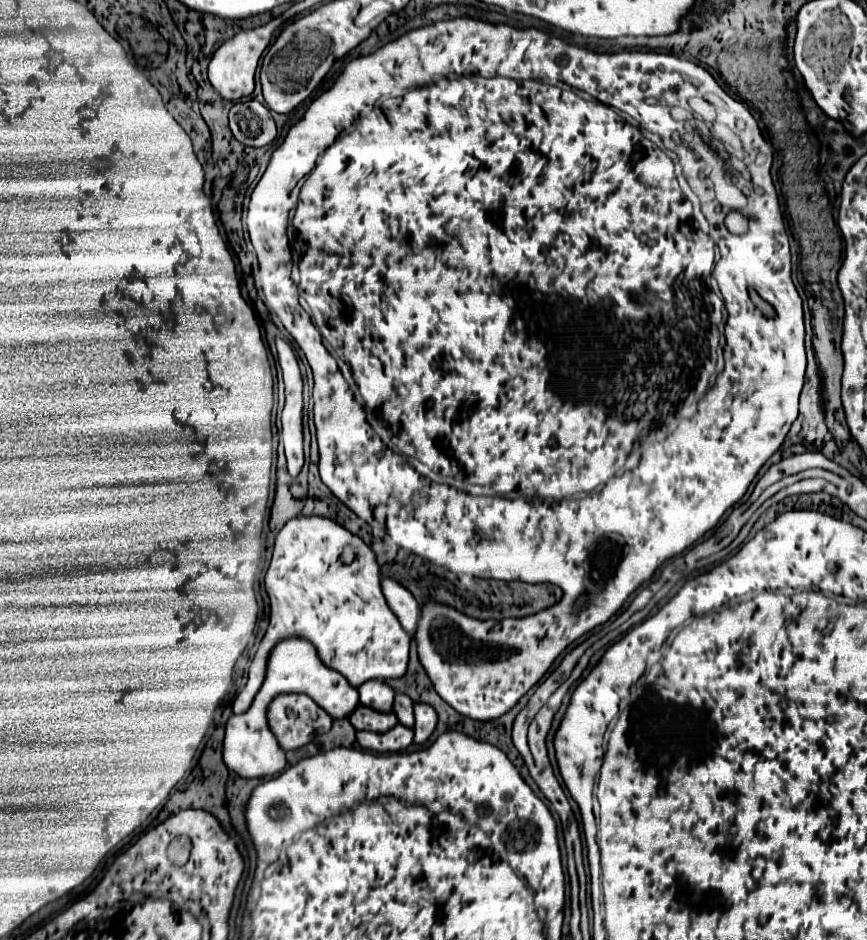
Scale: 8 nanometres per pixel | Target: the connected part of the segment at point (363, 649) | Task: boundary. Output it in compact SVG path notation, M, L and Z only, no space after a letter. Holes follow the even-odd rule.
M296 516L286 522L280 530L274 546L274 556L264 576L264 588L270 598L270 624L266 636L250 664L250 676L246 688L234 700L234 714L244 714L266 678L266 666L270 652L286 638L302 638L314 644L320 660L340 672L354 688L362 686L368 680L388 680L400 678L408 668L408 652L410 652L410 634L400 626L398 618L388 608L382 592L380 592L380 574L374 554L368 546L354 534L350 534L342 524L336 524L324 516ZM352 544L356 546L356 560L352 564L342 562L344 548Z

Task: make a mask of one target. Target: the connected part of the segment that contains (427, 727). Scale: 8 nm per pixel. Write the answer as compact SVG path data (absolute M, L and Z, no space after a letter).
M414 704L414 742L424 744L436 728L436 712L428 704Z

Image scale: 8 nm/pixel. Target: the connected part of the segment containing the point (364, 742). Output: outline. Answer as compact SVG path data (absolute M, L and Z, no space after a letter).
M396 724L390 732L356 732L356 740L362 748L372 752L402 752L412 744L412 730Z

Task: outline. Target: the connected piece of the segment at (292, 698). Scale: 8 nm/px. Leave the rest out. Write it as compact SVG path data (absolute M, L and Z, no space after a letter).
M280 694L268 708L268 724L284 750L296 750L332 728L332 718L306 694Z

